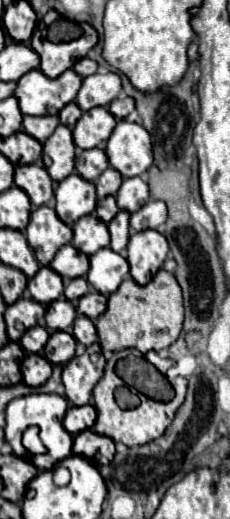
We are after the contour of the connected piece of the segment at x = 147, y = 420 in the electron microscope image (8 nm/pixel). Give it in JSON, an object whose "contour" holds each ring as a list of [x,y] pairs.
{"contour":[[[129,349],[116,352],[107,359],[103,377],[99,379],[99,383],[97,383],[95,389],[93,389],[93,401],[95,401],[95,409],[97,409],[97,423],[95,423],[93,431],[95,431],[97,435],[105,435],[105,437],[113,439],[115,443],[123,443],[123,445],[127,445],[127,447],[137,447],[137,445],[149,443],[151,439],[157,439],[157,437],[163,435],[163,431],[173,423],[177,409],[179,409],[179,407],[183,405],[183,401],[185,401],[185,391],[187,391],[188,388],[188,381],[185,377],[177,375],[177,382],[171,382],[175,391],[175,397],[171,399],[169,403],[151,401],[151,399],[145,397],[145,395],[137,392],[141,400],[141,405],[139,405],[137,409],[123,411],[123,409],[117,407],[117,403],[115,403],[115,399],[113,399],[113,391],[115,391],[117,387],[125,385],[124,381],[117,377],[115,365],[120,359],[126,357],[126,350],[128,351]]]}

